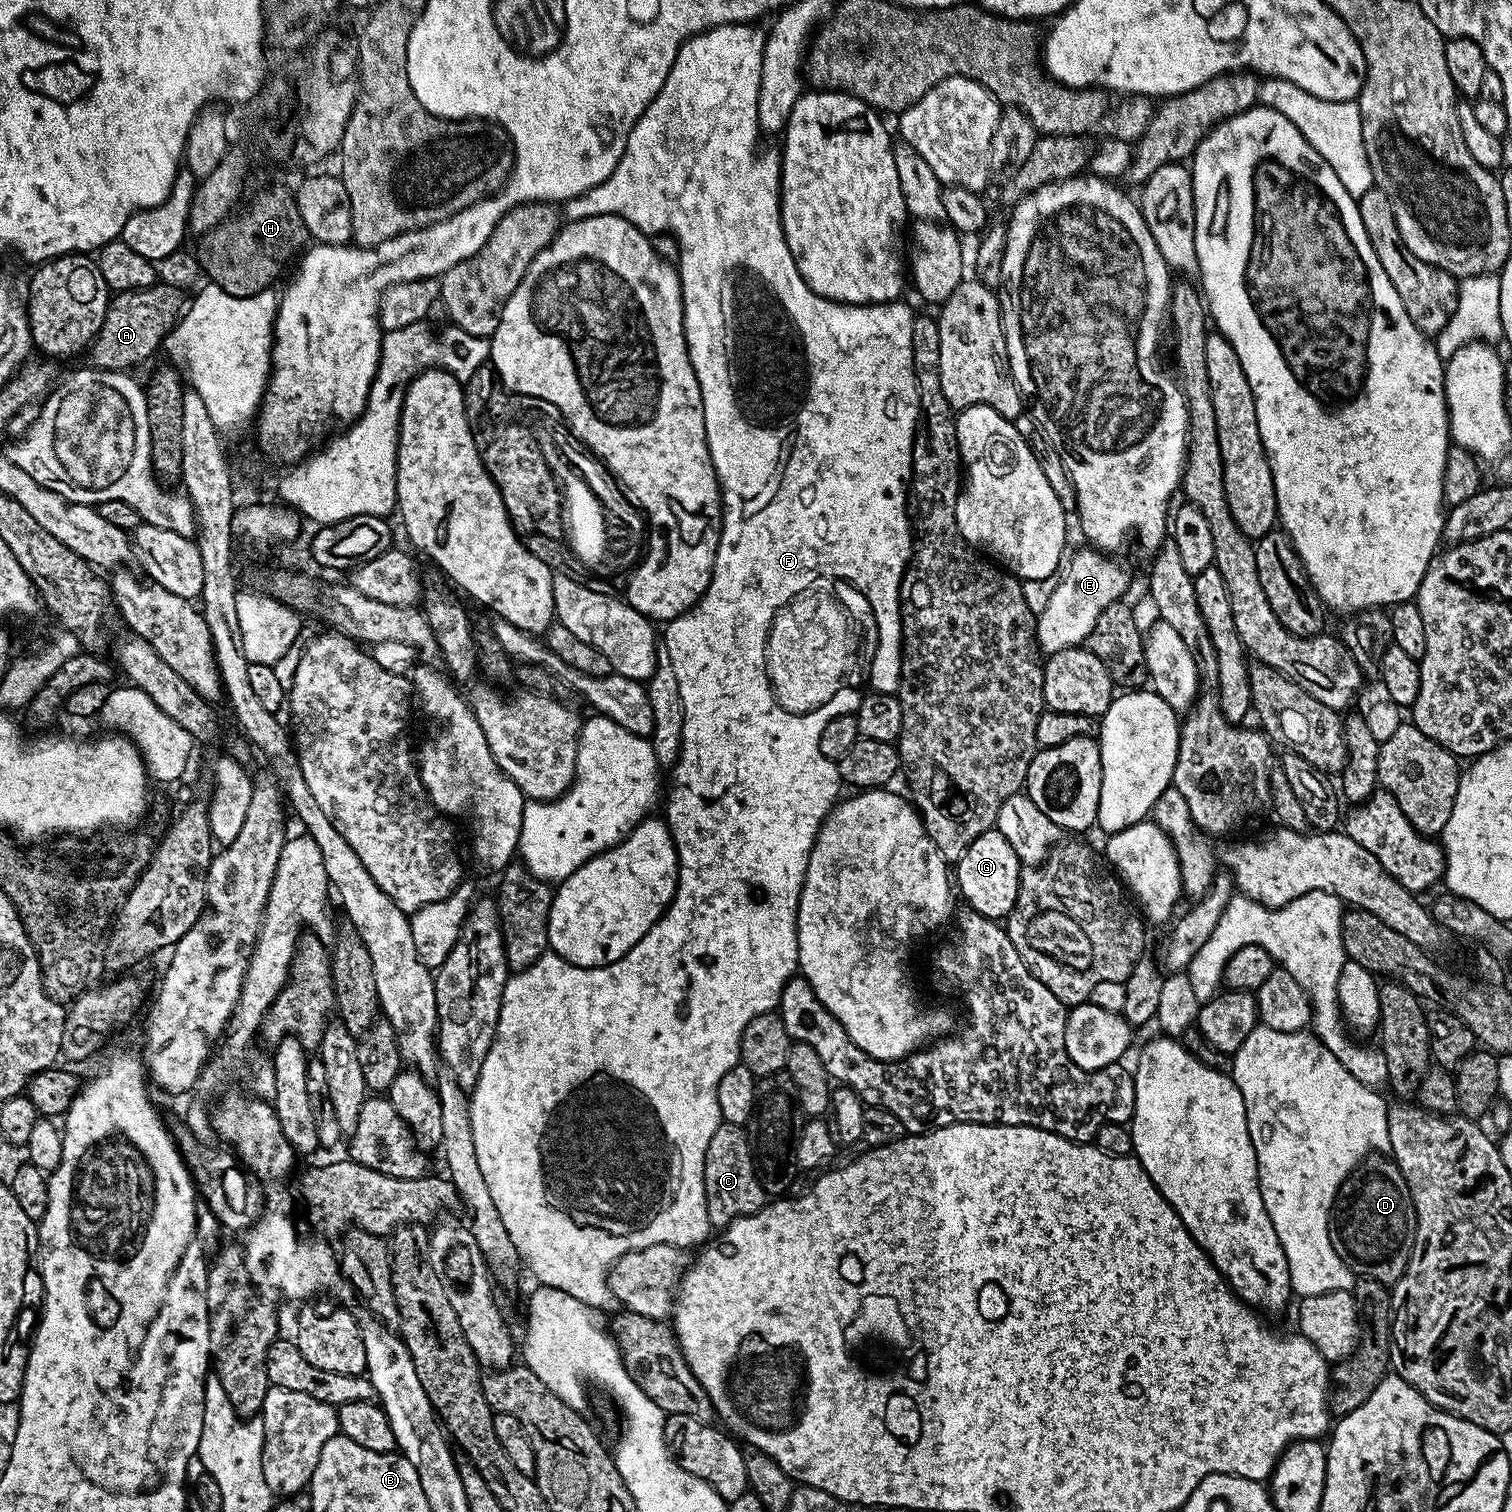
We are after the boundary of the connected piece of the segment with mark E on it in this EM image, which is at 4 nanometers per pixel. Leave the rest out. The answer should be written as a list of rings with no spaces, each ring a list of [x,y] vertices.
[[[1091,546],[1083,547],[1073,554],[1072,561],[1070,556],[1063,565],[1054,594],[1050,594],[1050,602],[1046,602],[1046,610],[1036,617],[1034,635],[1041,653],[1051,654],[1083,645],[1090,630],[1094,630],[1094,622],[1098,622],[1098,614],[1102,614],[1106,606],[1117,603],[1128,588],[1128,572],[1116,558],[1109,558],[1103,551]]]

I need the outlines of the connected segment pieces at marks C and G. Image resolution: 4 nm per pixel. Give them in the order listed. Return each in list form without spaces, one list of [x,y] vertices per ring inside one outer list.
[[[720,1123],[706,1146],[704,1185],[706,1186],[706,1214],[713,1229],[723,1230],[730,1222],[754,1214],[766,1203],[766,1193],[761,1177],[756,1177],[757,1161],[754,1159],[750,1136],[741,1125]]]
[[[995,830],[982,834],[970,842],[970,850],[954,866],[954,884],[964,895],[964,904],[982,914],[987,920],[1003,921],[1014,910],[1020,889],[1022,865],[1014,846]]]

